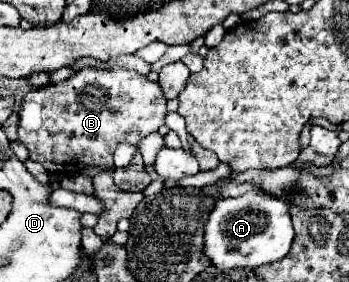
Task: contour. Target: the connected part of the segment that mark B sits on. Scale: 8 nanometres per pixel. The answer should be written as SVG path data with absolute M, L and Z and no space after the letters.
M83 68L77 70L71 78L31 90L19 110L19 142L29 150L31 160L35 162L55 162L63 166L113 166L113 152L121 142L137 144L143 136L157 132L165 122L167 100L159 84L149 82L145 76L135 70L115 68L115 70L97 70Z

